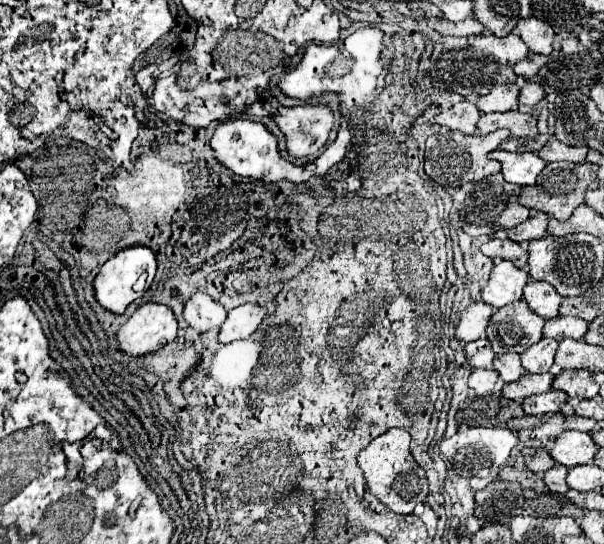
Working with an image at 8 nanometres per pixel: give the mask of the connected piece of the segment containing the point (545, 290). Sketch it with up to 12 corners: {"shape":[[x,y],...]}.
{"shape":[[532,281],[524,299],[532,313],[556,317],[562,297],[550,283]]}

